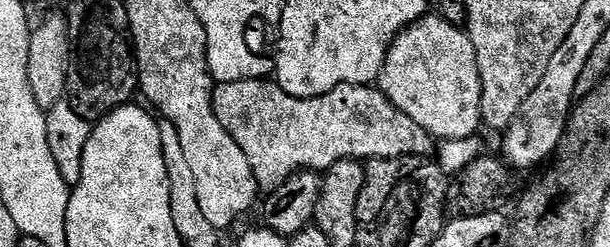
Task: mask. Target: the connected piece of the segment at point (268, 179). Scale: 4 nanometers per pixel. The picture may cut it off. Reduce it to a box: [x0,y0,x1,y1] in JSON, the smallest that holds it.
[212,79,432,195]

